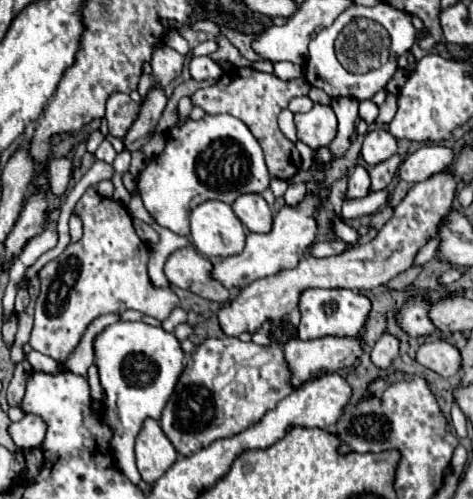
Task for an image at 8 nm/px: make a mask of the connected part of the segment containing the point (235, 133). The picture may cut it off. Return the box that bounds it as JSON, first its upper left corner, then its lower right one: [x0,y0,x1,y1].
[137,115,271,237]

